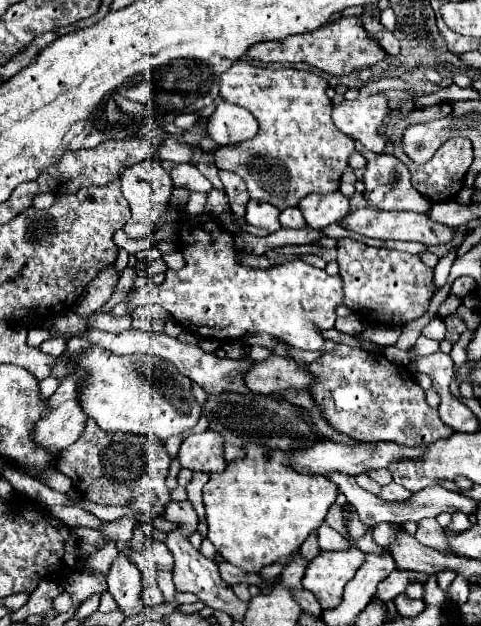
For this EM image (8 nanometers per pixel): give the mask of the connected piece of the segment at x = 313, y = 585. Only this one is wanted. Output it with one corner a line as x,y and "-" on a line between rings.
359,548
347,552
319,552
319,556
307,564
301,584
315,594
323,610
333,610
341,604
343,588
361,568
363,560
365,554

